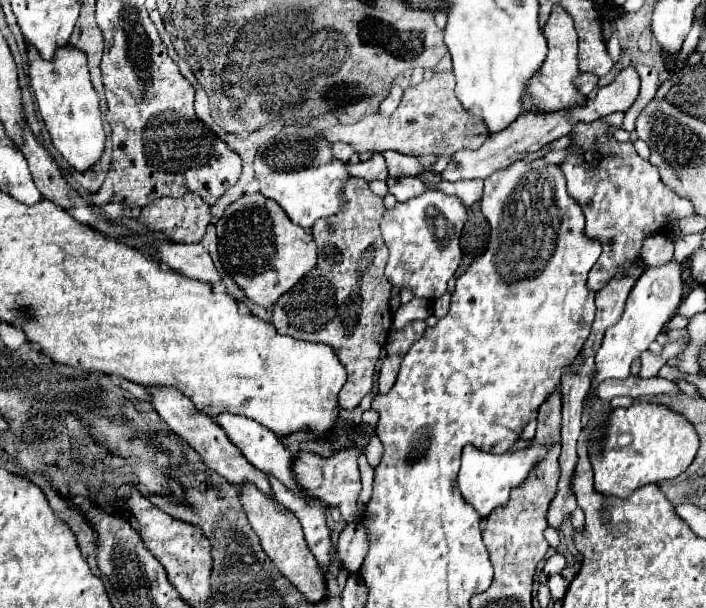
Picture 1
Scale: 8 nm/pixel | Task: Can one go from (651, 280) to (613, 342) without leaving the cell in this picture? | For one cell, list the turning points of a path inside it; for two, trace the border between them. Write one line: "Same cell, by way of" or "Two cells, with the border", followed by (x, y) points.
Same cell, by way of (646, 285), (631, 324), (614, 343)

